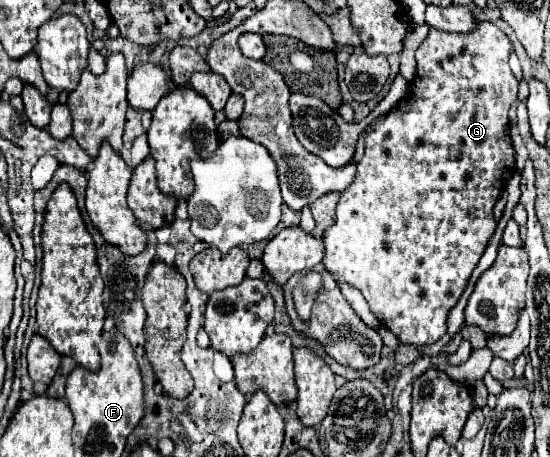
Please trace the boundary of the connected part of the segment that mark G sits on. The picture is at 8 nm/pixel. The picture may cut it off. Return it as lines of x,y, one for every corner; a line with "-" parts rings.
476,21
472,31
468,33
446,33
438,29
430,29
428,39
422,43
422,47
416,53
418,71
416,77
404,95
404,99
380,121
376,121
372,133
366,137
366,151
358,163
358,173
354,177
354,183
340,193
340,201
336,205
336,223
324,231
324,243
326,243
326,255
324,255
324,267
330,273
338,273
346,283
356,287
364,299
370,305
370,311
378,317
378,321
388,327
402,343
424,347
436,343
446,333
446,315
456,305
458,297
462,295
478,259
480,253
486,249
488,239
492,237
496,229
496,219
492,215
492,209
506,185
506,181
516,171
514,167
514,149
510,141
510,107
516,101
518,93
518,79
508,67
508,53
512,49
510,39
490,21

